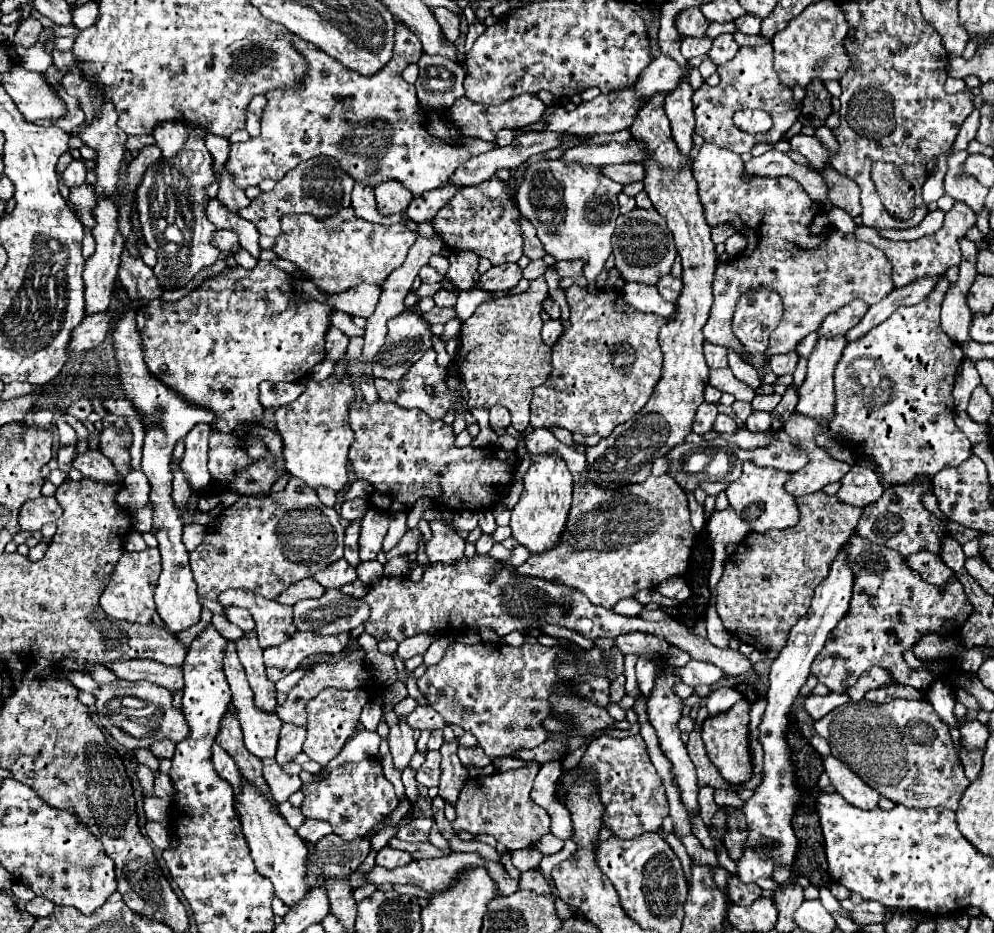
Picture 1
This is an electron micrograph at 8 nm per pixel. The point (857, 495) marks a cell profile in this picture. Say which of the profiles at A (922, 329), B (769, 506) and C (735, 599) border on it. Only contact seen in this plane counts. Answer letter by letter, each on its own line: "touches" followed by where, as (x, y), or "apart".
A: touches (881, 479)
B: apart
C: touches (847, 503)

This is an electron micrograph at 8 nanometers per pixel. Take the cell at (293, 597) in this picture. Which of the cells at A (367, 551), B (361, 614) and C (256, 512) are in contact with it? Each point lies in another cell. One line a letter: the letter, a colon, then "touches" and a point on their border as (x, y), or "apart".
A: apart
B: touches (309, 598)
C: touches (291, 584)

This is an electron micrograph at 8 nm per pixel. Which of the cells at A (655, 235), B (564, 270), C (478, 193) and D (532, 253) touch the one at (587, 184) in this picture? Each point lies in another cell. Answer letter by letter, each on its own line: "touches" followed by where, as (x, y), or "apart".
A: touches (612, 234)
B: touches (575, 259)
C: touches (518, 209)
D: touches (536, 233)

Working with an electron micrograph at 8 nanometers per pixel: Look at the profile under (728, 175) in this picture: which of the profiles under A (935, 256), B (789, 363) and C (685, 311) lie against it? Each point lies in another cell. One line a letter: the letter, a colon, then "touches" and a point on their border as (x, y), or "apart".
A: touches (883, 254)
B: touches (782, 353)
C: touches (699, 195)

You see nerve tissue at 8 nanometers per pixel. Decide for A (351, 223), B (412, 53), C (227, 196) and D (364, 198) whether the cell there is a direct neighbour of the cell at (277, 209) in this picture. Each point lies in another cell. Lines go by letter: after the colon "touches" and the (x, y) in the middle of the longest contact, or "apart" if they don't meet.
A: touches (310, 215)
B: touches (322, 156)
C: touches (244, 207)
D: touches (351, 193)

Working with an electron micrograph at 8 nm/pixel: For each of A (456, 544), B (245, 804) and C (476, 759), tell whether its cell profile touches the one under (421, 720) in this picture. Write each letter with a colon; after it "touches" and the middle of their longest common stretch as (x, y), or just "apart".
A: apart
B: apart
C: apart

